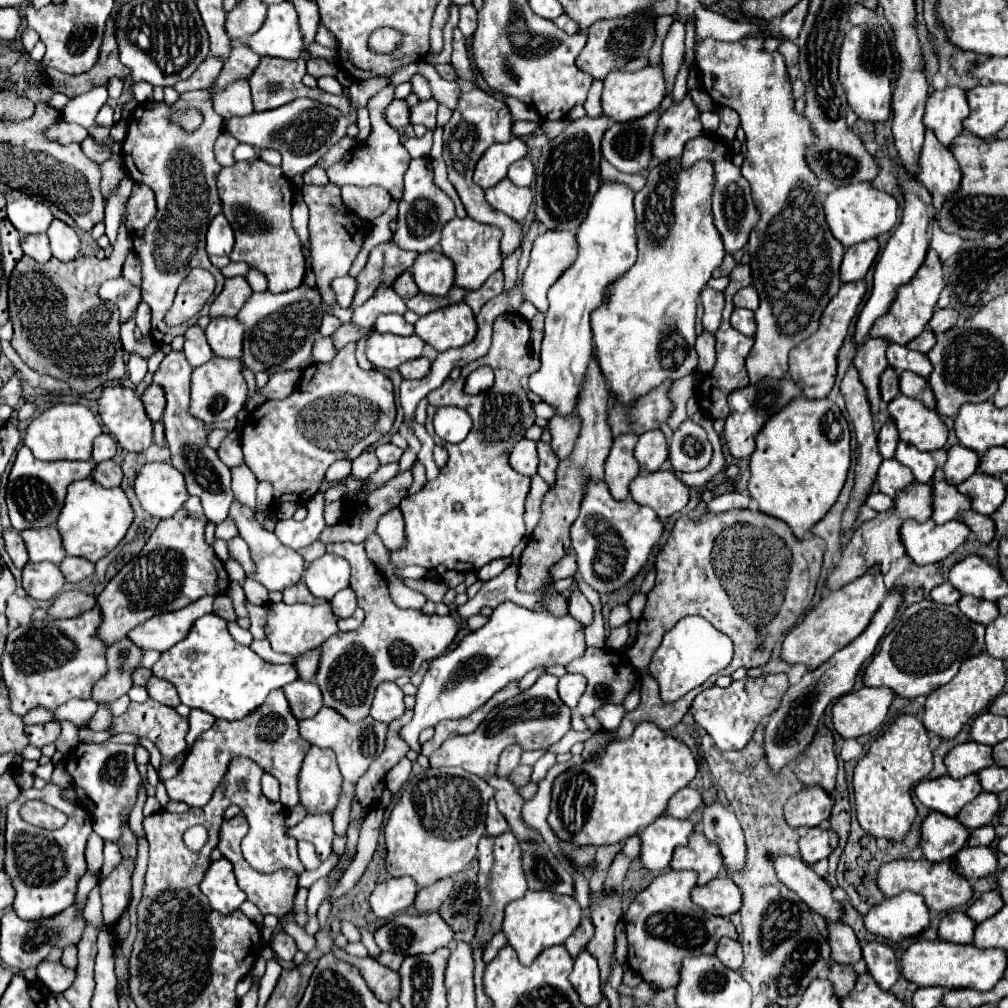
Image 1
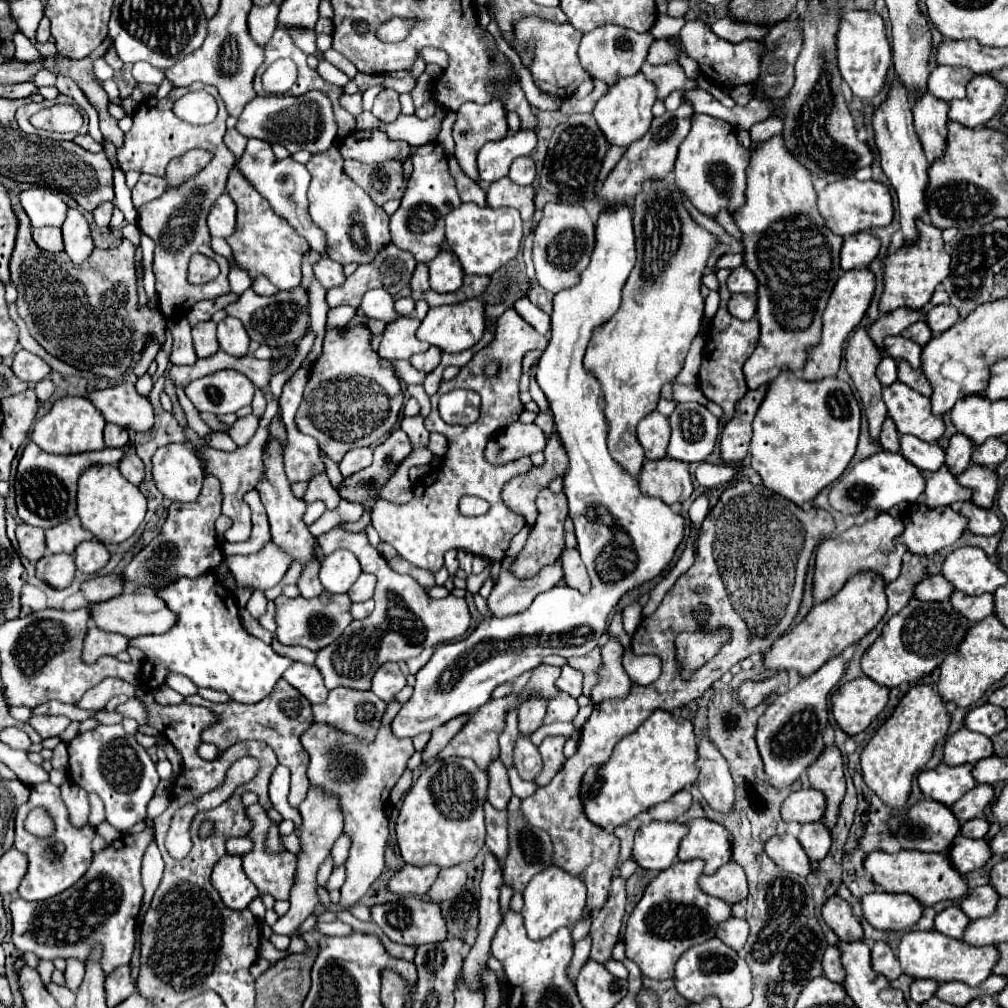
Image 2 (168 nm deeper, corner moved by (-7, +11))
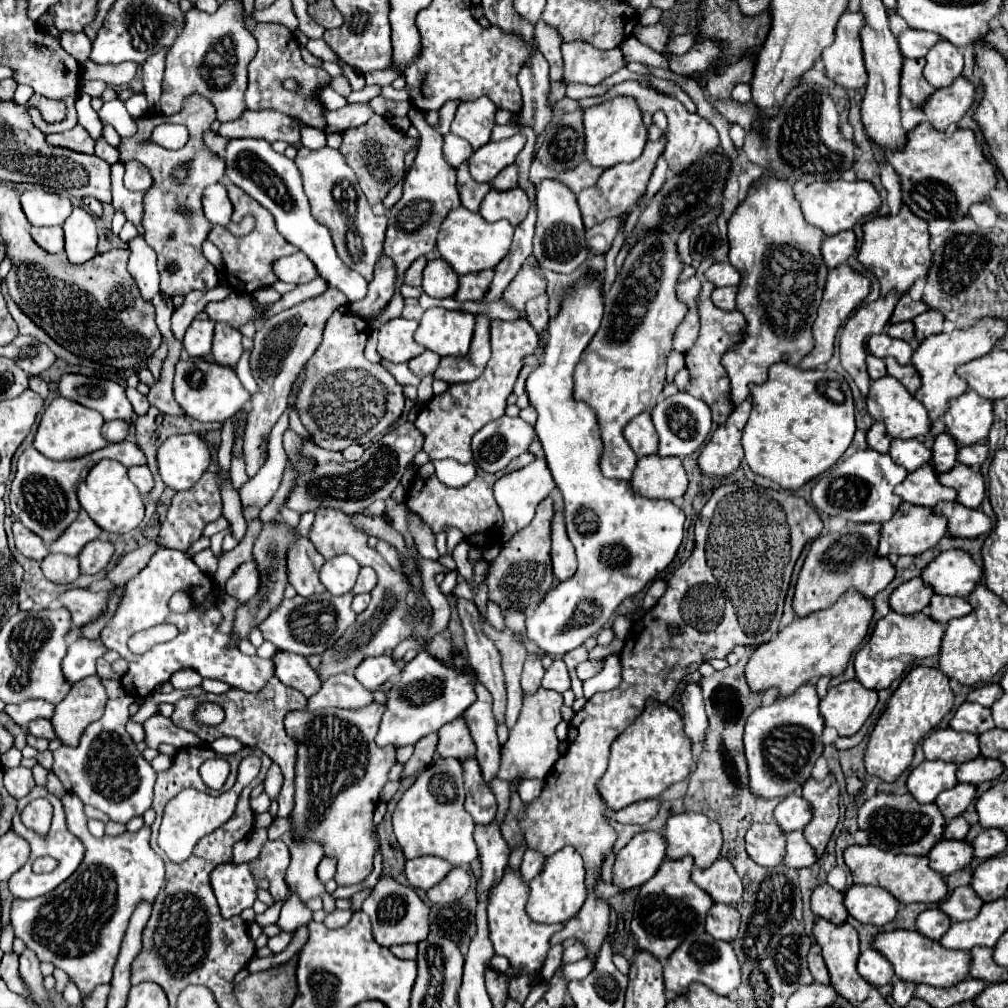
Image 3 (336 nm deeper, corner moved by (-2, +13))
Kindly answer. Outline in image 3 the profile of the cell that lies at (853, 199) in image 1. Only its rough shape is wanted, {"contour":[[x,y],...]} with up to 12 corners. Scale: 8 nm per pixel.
{"contour":[[816,181],[798,193],[824,235],[880,207],[870,181]]}

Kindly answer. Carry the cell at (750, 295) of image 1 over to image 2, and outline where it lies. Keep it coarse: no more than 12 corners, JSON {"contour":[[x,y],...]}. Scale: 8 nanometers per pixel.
{"contour":[[747,267],[727,279],[731,293],[757,293],[759,283]]}

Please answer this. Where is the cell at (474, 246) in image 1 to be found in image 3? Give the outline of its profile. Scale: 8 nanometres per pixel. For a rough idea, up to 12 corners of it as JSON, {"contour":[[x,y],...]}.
{"contour":[[464,207],[442,221],[436,247],[458,275],[494,269],[514,227]]}

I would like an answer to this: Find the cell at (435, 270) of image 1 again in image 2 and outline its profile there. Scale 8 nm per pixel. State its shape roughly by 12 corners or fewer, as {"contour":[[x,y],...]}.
{"contour":[[439,251],[429,267],[431,289],[457,291],[463,269],[451,251]]}

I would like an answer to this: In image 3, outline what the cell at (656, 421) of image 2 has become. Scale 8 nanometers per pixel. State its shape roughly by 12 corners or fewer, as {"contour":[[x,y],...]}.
{"contour":[[648,411],[624,427],[638,457],[658,451],[658,433]]}

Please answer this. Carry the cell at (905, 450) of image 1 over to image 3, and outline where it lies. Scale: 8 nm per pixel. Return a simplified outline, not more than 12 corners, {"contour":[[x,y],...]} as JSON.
{"contour":[[892,439],[890,457],[912,473],[930,461],[918,439]]}

